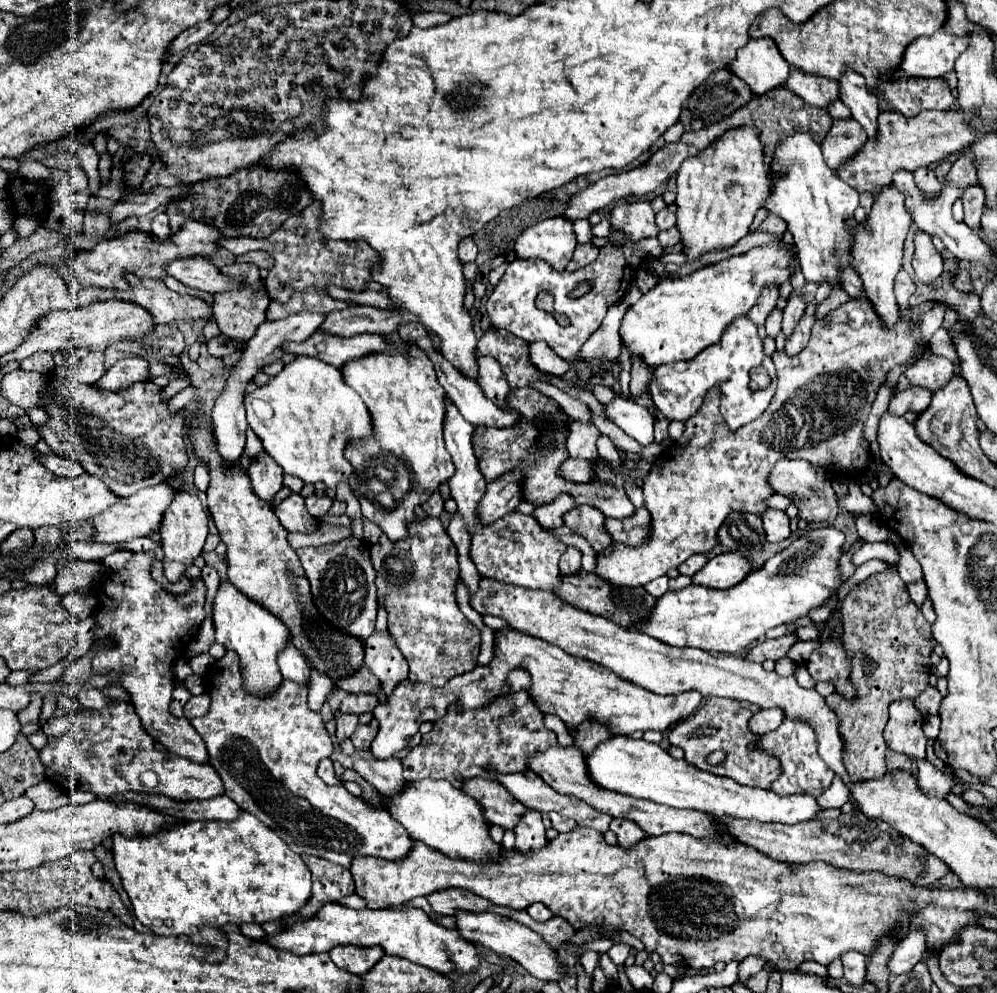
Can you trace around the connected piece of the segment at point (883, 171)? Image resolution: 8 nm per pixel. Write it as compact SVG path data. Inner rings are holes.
M925 110L917 116L905 118L899 112L881 112L879 114L879 140L867 140L859 156L855 160L849 160L839 168L839 178L851 184L857 192L873 192L875 188L883 188L891 184L891 172L895 168L911 168L917 170L919 166L935 164L937 160L943 160L949 154L959 154L967 144L975 140L975 134L967 124L963 124L963 116L959 116L959 110L947 110L947 112L935 112Z

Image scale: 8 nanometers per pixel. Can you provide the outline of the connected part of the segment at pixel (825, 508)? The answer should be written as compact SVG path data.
M779 460L771 472L771 486L775 486L775 492L779 494L793 496L799 508L799 518L805 518L807 522L833 522L839 514L839 498L832 488L831 475L807 460Z

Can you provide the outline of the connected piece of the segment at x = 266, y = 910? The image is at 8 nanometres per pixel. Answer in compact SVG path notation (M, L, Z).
M243 812L243 816L239 816L239 820L235 820L235 822L207 822L207 820L183 822L183 824L177 824L175 828L171 828L171 830L151 834L151 836L137 836L137 838L123 838L123 836L115 834L113 836L113 858L115 858L115 868L121 876L123 888L131 898L135 918L157 936L187 936L187 938L191 938L193 944L209 944L209 946L223 948L227 944L227 936L221 930L225 924L229 924L229 922L233 922L233 924L245 924L245 922L263 924L263 922L279 920L283 916L291 916L291 914L299 912L311 898L311 884L313 884L311 882L311 872L305 866L305 862L301 860L301 856L291 852L287 848L287 844L275 832L271 832L271 828L267 828L261 820L257 820L255 816L251 816L247 812Z

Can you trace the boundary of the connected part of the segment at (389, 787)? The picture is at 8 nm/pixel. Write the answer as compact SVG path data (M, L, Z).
M397 758L391 760L359 760L353 766L361 778L365 778L371 786L375 786L381 794L397 796L405 790L405 780L401 778L401 762Z

